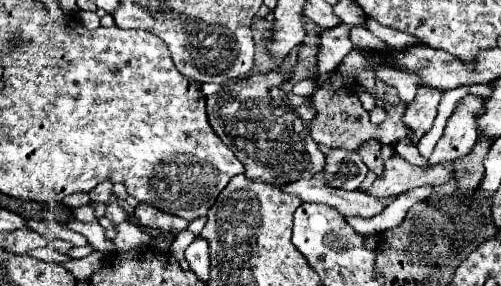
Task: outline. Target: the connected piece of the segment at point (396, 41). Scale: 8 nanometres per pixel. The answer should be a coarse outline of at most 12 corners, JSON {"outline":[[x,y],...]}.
{"outline":[[368,20],[366,26],[396,50],[420,44],[418,38]]}

